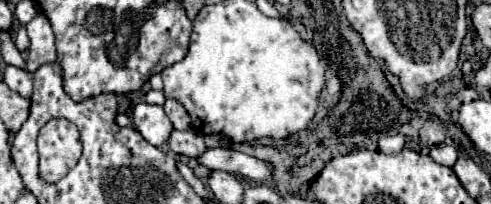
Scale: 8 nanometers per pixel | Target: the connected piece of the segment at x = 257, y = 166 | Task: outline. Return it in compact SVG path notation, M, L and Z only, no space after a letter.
M206 148L204 154L196 156L198 164L210 168L210 170L224 170L228 174L244 176L254 182L264 182L272 178L270 166L262 160L256 160L254 156L234 152L228 148Z

